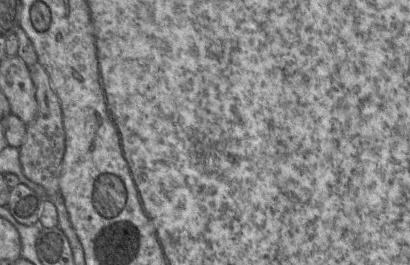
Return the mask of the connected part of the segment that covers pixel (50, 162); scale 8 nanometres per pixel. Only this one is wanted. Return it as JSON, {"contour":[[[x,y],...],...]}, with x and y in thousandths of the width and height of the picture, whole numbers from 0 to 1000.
{"contour":[[[95,234],[68,249],[73,287],[88,336],[90,426],[63,475],[63,517],[46,558],[46,604],[59,660],[78,687],[102,702],[112,747],[146,732],[146,630],[159,577],[159,494],[154,430],[141,362],[137,358],[120,287]]]}

